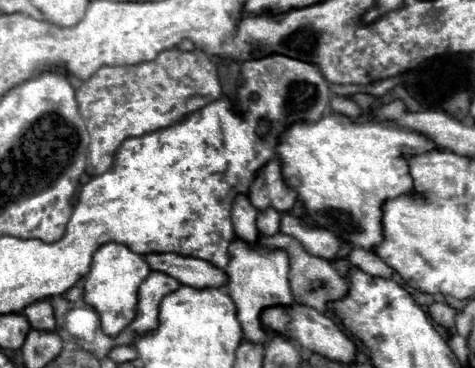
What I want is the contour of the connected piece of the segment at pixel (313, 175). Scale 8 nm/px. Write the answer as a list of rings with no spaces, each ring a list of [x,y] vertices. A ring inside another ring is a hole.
[[[330,114],[312,124],[306,120],[292,122],[292,126],[278,136],[274,150],[282,164],[284,182],[290,182],[296,190],[312,220],[332,230],[338,238],[372,250],[372,246],[380,242],[380,202],[384,202],[384,198],[396,198],[396,194],[404,194],[404,190],[412,190],[412,178],[408,178],[408,166],[400,162],[400,154],[424,154],[424,150],[432,150],[432,146],[436,144],[428,142],[428,138],[420,138],[420,134],[412,134],[412,130],[396,130],[396,126],[378,122],[354,122],[342,114]]]

